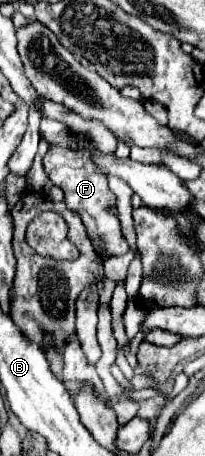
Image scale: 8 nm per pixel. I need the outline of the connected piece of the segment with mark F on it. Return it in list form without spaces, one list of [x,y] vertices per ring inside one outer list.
[[[49,148],[43,158],[43,168],[49,180],[59,186],[65,192],[65,202],[71,210],[81,214],[81,220],[87,228],[87,234],[91,240],[103,238],[103,254],[105,256],[121,256],[121,252],[129,252],[129,244],[119,232],[119,220],[111,214],[107,214],[107,206],[115,204],[115,196],[107,186],[107,176],[103,176],[97,166],[93,166],[89,154],[75,154],[63,148]]]

